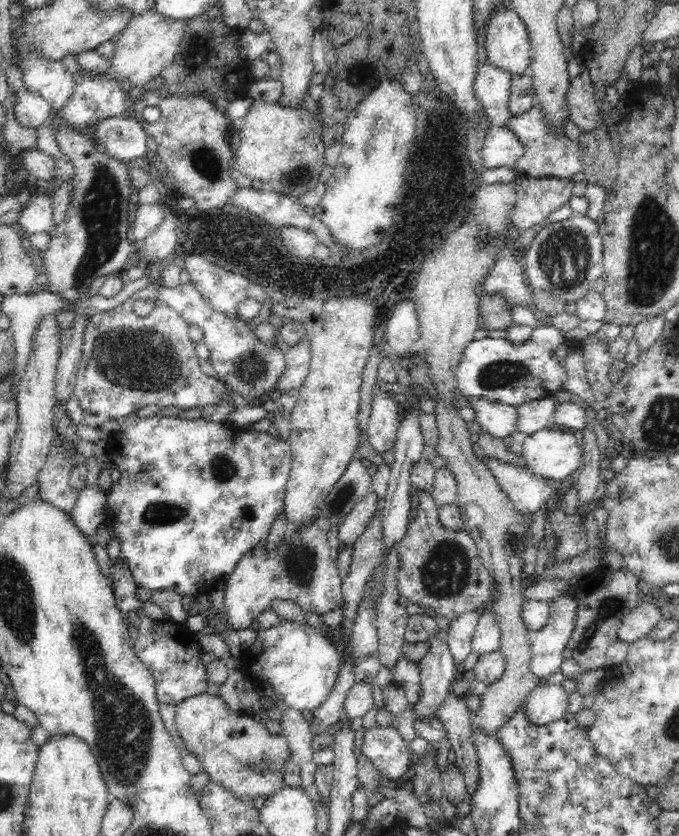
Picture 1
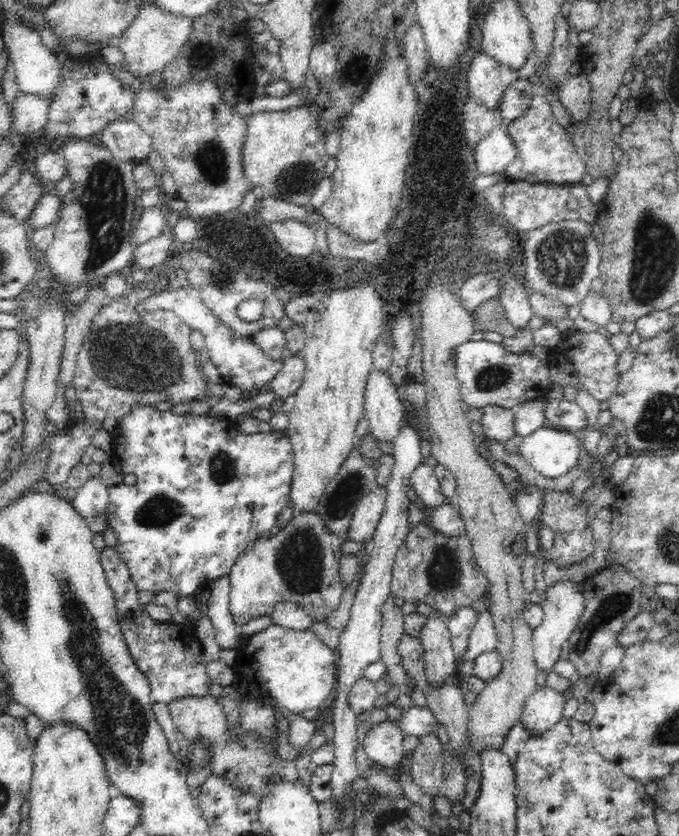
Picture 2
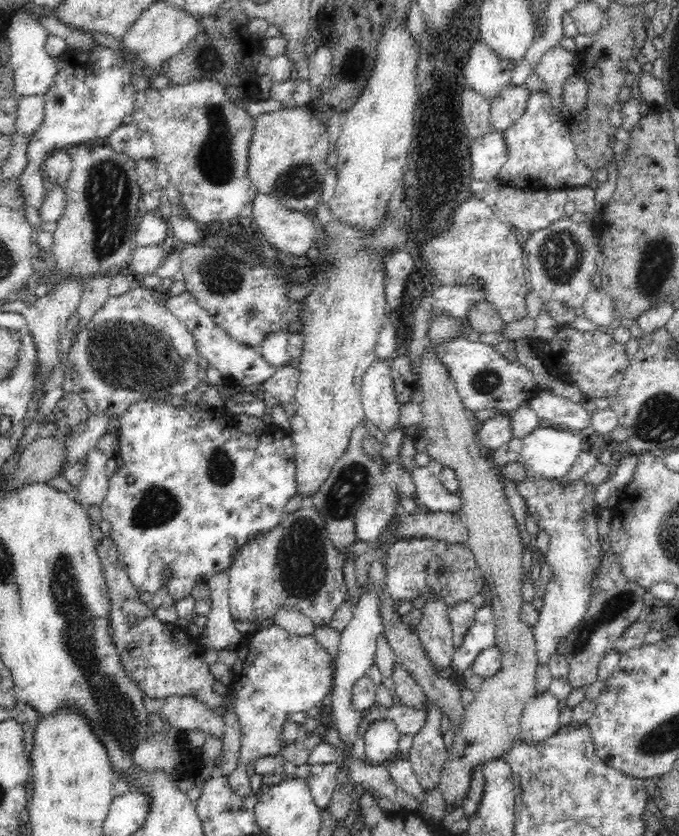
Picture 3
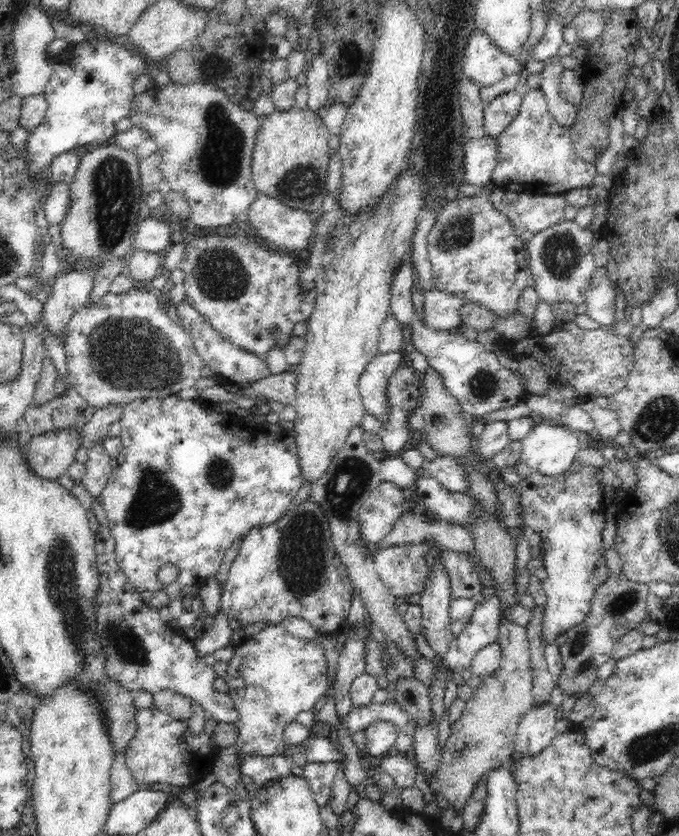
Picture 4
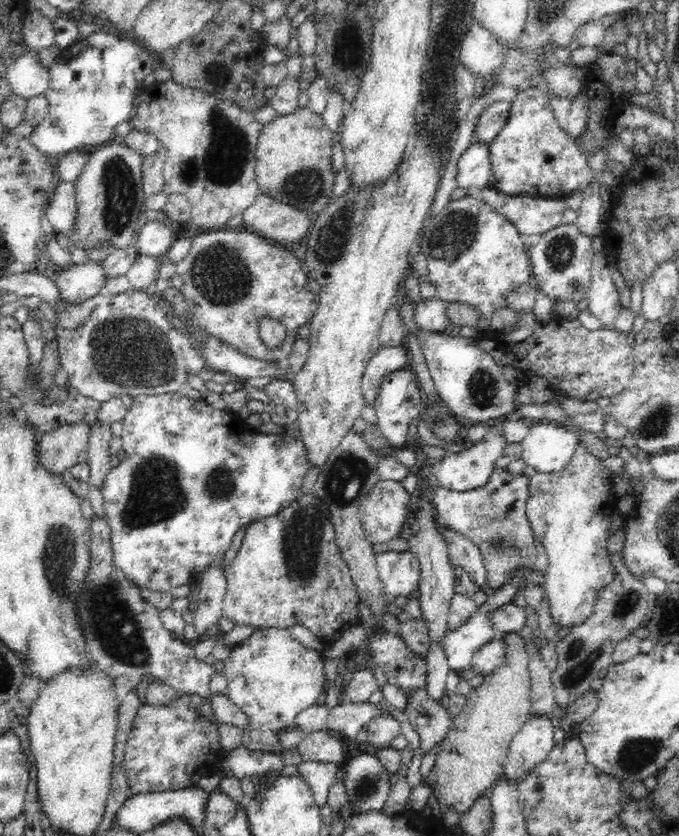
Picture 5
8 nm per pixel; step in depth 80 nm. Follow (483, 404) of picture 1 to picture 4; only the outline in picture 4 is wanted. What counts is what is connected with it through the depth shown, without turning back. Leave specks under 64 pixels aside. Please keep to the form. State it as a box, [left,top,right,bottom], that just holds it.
[475,421,511,473]

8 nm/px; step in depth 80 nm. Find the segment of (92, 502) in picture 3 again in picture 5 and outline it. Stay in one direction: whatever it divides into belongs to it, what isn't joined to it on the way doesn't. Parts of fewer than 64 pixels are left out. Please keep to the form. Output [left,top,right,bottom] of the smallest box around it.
[87,422,112,488]

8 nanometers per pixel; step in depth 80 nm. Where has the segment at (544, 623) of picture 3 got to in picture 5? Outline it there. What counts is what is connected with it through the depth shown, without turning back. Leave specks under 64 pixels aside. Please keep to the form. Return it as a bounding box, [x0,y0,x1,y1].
[526,446,618,628]

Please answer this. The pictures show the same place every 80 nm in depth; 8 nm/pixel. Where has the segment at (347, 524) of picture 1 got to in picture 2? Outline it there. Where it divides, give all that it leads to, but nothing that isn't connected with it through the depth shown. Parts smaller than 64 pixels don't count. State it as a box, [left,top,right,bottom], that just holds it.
[349,486,386,544]

